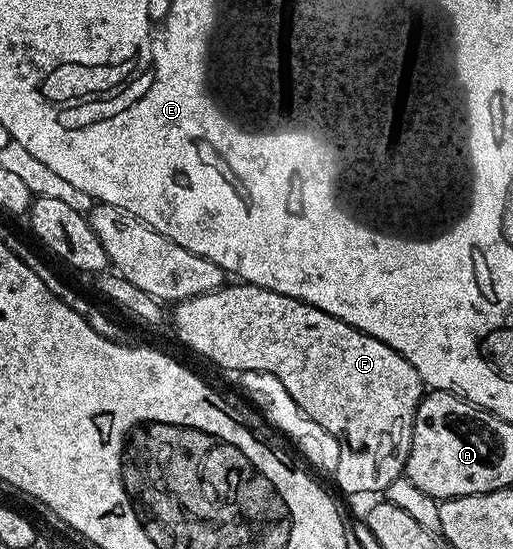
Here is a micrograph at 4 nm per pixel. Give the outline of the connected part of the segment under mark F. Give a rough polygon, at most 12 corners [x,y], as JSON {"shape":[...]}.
{"shape":[[240,281],[172,308],[230,373],[279,377],[349,495],[405,474],[423,384],[383,341]]}

